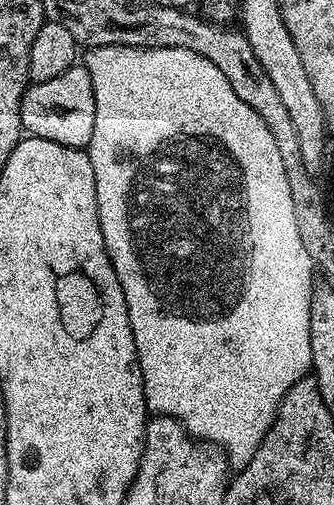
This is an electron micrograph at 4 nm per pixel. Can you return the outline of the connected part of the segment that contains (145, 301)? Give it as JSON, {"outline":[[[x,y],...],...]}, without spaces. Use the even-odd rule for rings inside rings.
{"outline":[[[220,73],[220,75],[94,75],[91,80],[93,81],[93,97],[95,98],[95,116],[93,117],[93,137],[85,150],[91,159],[93,181],[97,185],[95,196],[97,197],[97,213],[101,221],[101,237],[105,237],[107,255],[111,258],[111,264],[117,273],[117,281],[121,281],[121,293],[125,293],[129,325],[133,329],[133,337],[137,345],[137,357],[143,374],[147,410],[155,415],[173,417],[195,439],[202,439],[205,443],[214,443],[227,456],[228,464],[232,468],[241,468],[250,461],[253,453],[257,453],[257,445],[261,445],[265,433],[269,433],[285,393],[289,393],[289,389],[294,383],[298,379],[304,378],[311,371],[309,309],[311,308],[311,292],[313,290],[313,282],[311,283],[313,264],[309,253],[306,252],[305,245],[301,245],[301,233],[297,230],[297,220],[293,214],[293,197],[289,194],[289,177],[285,177],[285,165],[281,165],[281,156],[277,154],[277,145],[273,145],[273,133],[269,133],[265,121],[261,121],[261,117],[257,117],[257,113],[253,113],[253,109],[249,109],[249,105],[245,105],[245,101],[241,101],[241,97],[237,97],[237,93],[233,93],[233,85],[229,85],[229,81],[225,81],[224,73]]]}

